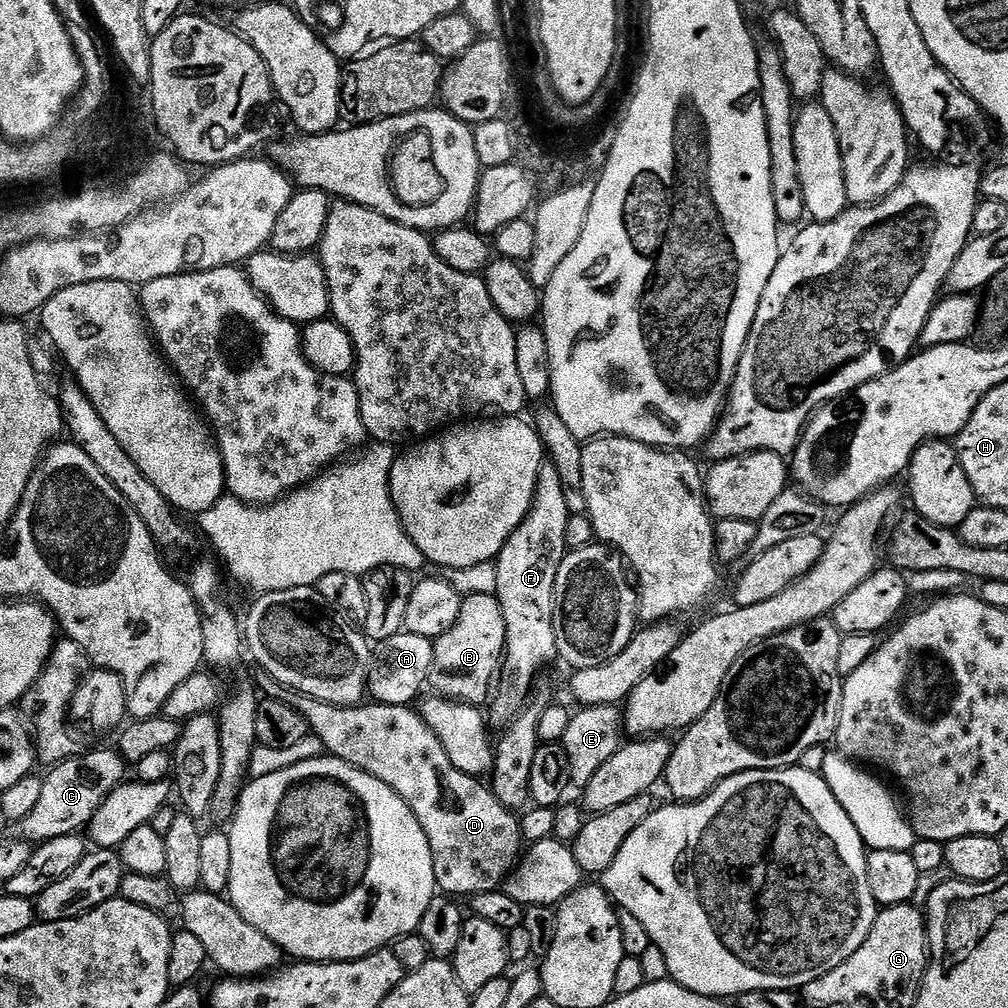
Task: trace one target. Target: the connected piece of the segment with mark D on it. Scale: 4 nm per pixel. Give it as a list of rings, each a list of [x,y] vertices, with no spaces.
[[[261,671],[259,675],[259,691],[267,699],[281,700],[294,706],[294,710],[298,710],[302,718],[306,718],[309,733],[320,739],[327,755],[336,756],[342,762],[350,762],[350,766],[378,778],[378,782],[386,782],[386,786],[390,786],[390,790],[394,790],[394,794],[398,794],[398,798],[402,798],[402,802],[410,806],[414,818],[418,818],[426,834],[426,842],[430,842],[430,854],[434,858],[434,878],[441,893],[452,898],[471,898],[483,892],[495,892],[503,885],[522,856],[522,837],[517,813],[502,806],[502,802],[498,802],[491,787],[483,779],[462,774],[462,770],[458,770],[458,766],[450,762],[446,750],[442,750],[442,742],[438,742],[438,736],[426,726],[419,711],[402,704],[390,706],[361,702],[345,706],[322,702],[303,696],[301,692],[294,692],[285,684],[279,684],[269,672]]]

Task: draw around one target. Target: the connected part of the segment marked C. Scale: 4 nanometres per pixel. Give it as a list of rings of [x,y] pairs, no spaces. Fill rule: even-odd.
[[[104,748],[98,749],[97,752],[85,751],[79,756],[72,756],[61,764],[55,765],[49,771],[52,773],[43,777],[44,785],[42,786],[42,795],[38,798],[38,806],[34,806],[34,810],[30,810],[30,814],[26,814],[26,818],[18,821],[15,825],[15,835],[19,839],[31,842],[33,845],[43,844],[45,840],[50,838],[77,835],[91,823],[98,806],[102,806],[102,802],[106,802],[108,795],[119,784],[125,783],[124,768],[126,769],[126,761],[119,751],[107,752]]]

